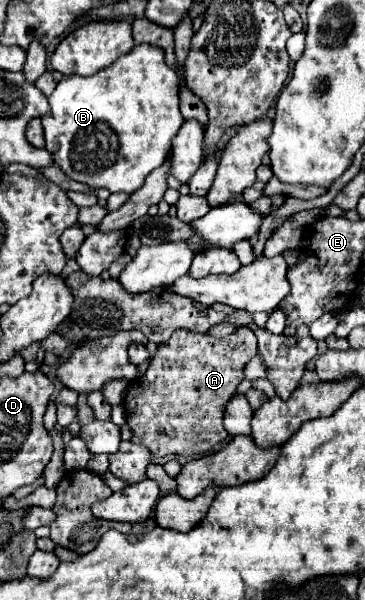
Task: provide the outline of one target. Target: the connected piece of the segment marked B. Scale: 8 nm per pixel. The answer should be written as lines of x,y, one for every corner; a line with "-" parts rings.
150,44
134,46
128,54
120,56
114,64
94,76
64,76
48,102
52,108
42,116
42,126
46,150
52,152
54,162
68,178
110,192
136,192
146,176
164,164
170,154
170,140
184,122
180,114
178,76
168,64
164,64
164,50
152,48

